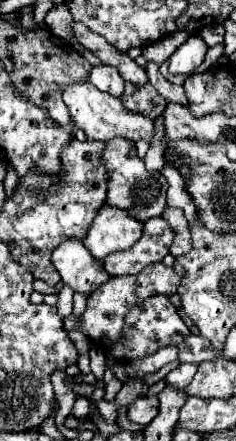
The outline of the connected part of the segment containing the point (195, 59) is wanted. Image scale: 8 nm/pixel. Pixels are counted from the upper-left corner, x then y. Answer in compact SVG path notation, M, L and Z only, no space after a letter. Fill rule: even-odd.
M189 37L171 57L169 57L169 73L171 75L191 75L205 59L207 45L201 37Z

